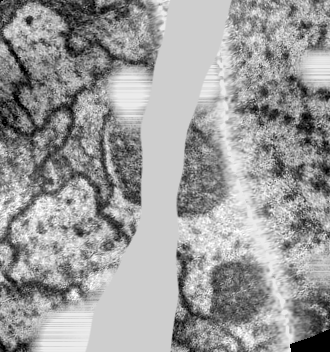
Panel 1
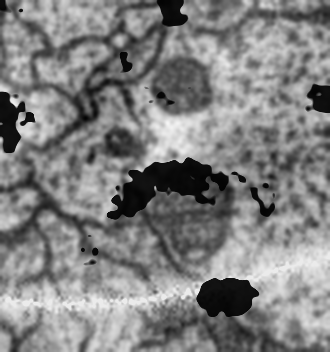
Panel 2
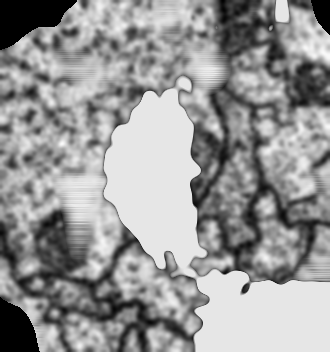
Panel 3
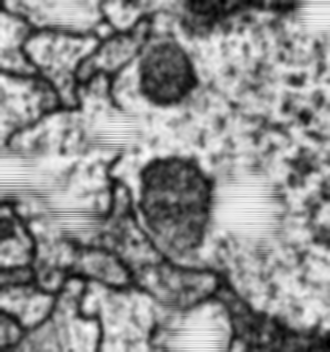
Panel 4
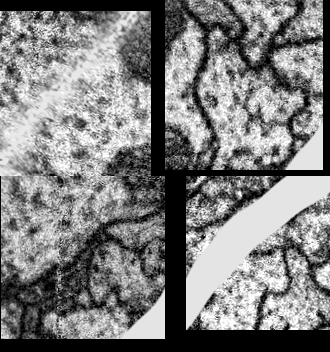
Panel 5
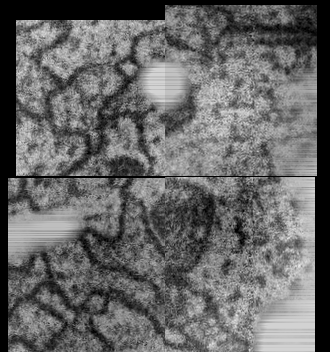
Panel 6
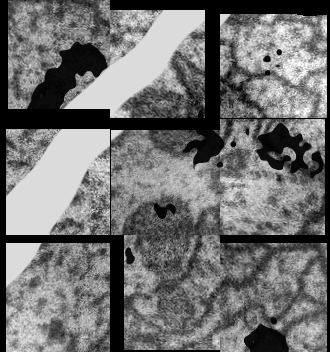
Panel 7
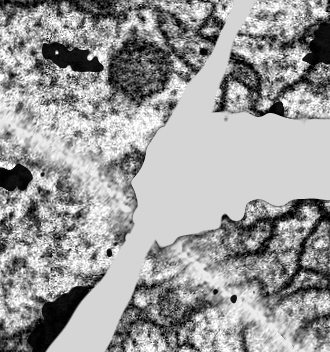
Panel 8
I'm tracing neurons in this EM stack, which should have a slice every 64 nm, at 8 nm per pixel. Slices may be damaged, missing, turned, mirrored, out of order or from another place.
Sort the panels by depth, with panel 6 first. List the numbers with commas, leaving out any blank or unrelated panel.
6, 7, 2, 8, 4, 1, 5, 3

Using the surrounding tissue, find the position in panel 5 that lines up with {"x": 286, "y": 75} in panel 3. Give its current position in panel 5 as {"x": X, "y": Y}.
{"x": 127, "y": 292}

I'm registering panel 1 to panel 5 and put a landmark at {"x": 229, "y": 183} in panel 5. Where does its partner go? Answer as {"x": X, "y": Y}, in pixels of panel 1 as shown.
{"x": 82, "y": 154}

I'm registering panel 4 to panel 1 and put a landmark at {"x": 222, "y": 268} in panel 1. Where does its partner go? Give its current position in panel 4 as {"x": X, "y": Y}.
{"x": 160, "y": 95}

